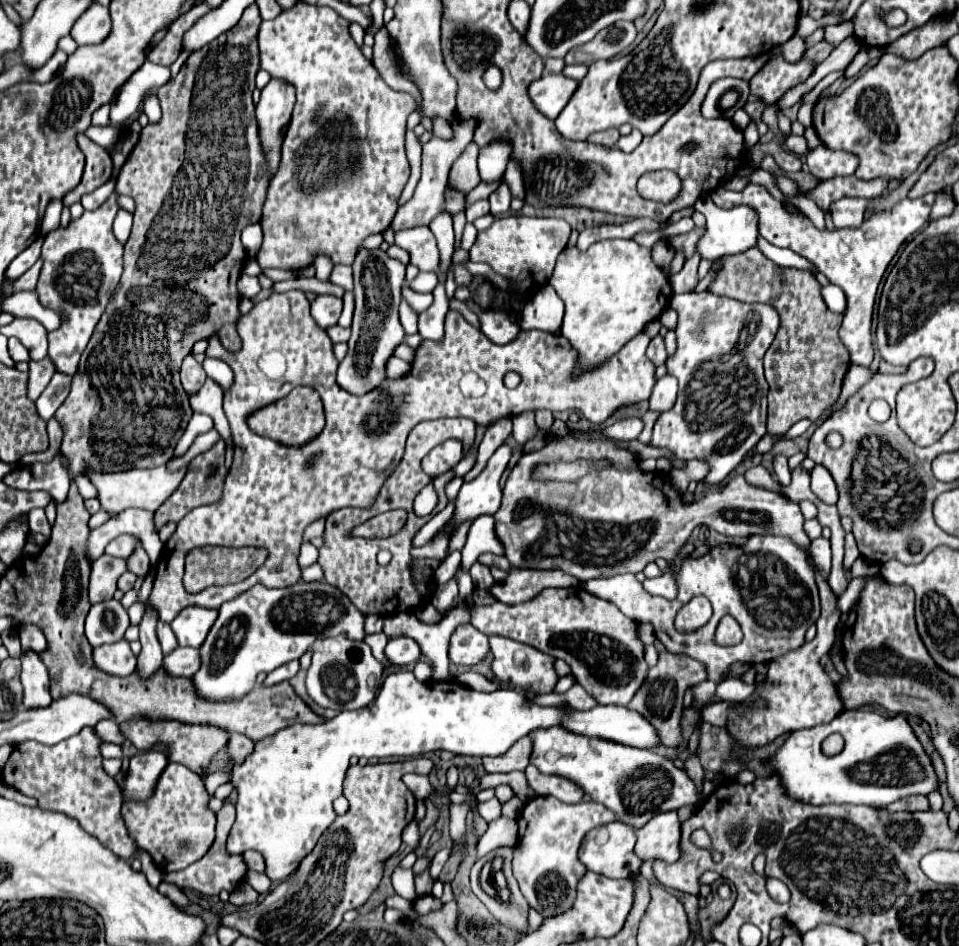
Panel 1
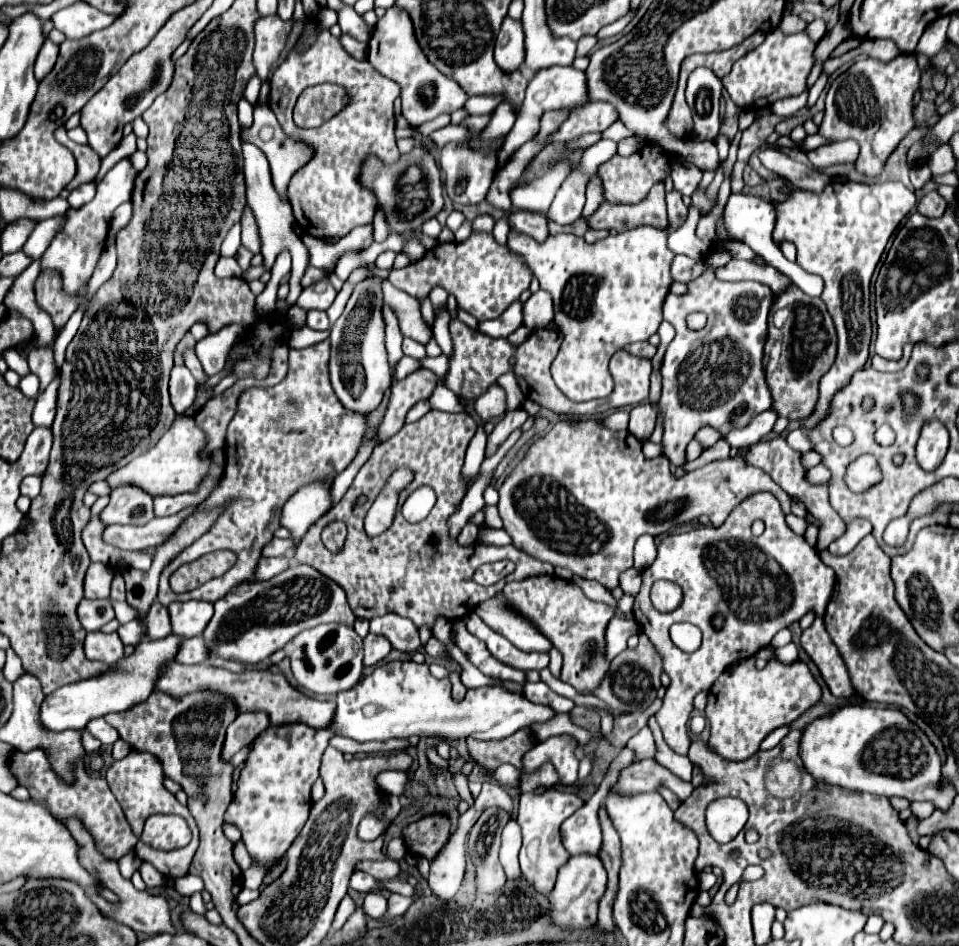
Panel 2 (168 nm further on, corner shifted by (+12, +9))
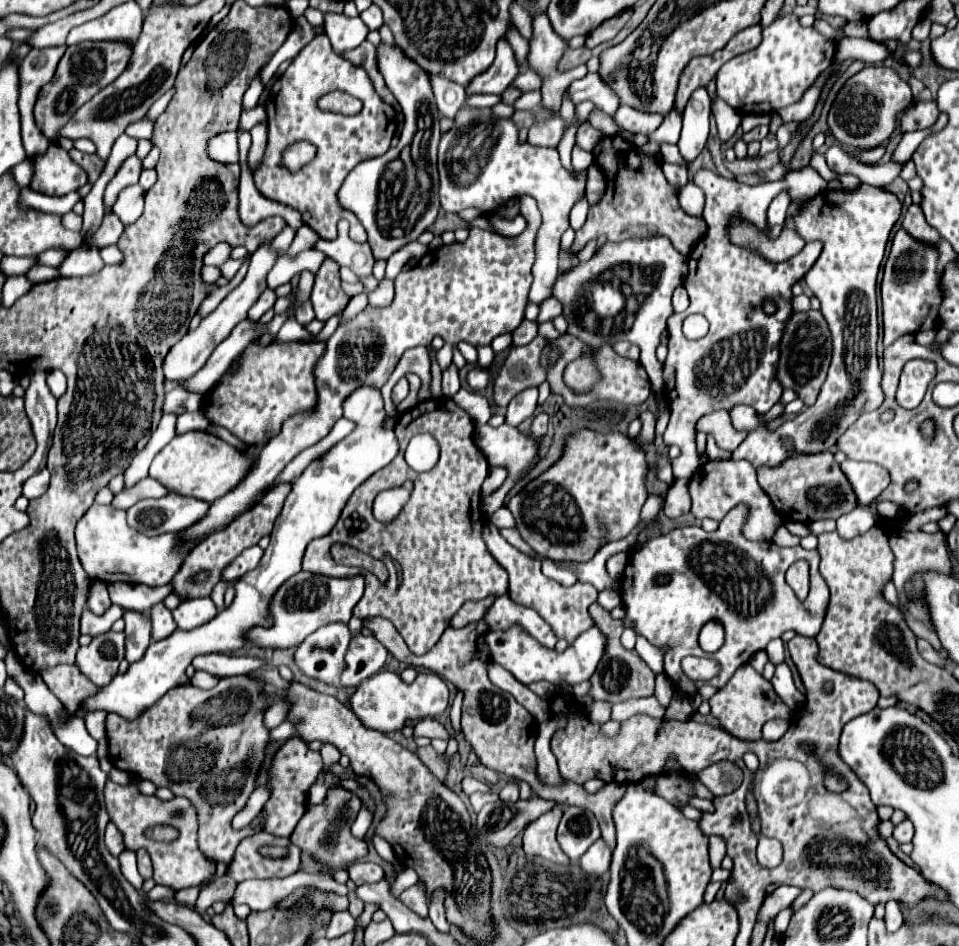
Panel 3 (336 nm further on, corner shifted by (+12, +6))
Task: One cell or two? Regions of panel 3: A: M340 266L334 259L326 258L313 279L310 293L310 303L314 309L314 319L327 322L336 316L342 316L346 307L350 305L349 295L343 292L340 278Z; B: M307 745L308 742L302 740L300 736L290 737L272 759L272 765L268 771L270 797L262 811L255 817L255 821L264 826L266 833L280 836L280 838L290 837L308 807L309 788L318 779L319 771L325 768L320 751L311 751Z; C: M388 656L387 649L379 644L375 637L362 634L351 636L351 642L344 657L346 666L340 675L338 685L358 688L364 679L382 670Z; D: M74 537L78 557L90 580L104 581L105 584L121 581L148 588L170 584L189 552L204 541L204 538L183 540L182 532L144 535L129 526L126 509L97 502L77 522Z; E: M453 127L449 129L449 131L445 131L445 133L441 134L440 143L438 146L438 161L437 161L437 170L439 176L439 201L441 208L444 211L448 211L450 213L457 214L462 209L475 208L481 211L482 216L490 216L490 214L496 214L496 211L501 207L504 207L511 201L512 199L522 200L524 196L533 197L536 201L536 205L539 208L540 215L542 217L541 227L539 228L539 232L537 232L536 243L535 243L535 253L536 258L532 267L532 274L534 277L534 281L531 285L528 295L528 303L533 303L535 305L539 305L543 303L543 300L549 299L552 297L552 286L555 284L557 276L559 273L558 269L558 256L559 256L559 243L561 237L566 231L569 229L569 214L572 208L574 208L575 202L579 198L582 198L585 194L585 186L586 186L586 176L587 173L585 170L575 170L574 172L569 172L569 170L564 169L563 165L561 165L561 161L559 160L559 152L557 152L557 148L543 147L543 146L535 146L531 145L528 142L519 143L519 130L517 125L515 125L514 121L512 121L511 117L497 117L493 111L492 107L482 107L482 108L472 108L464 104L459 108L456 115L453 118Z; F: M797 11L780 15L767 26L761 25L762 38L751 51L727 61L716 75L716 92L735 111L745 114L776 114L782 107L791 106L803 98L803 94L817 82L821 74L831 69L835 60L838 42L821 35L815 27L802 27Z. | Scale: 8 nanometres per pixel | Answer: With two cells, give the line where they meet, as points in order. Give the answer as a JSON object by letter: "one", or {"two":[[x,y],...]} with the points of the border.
{"A":"one","B":"one","C":"one","D":"one","E":"one","F":"one"}

